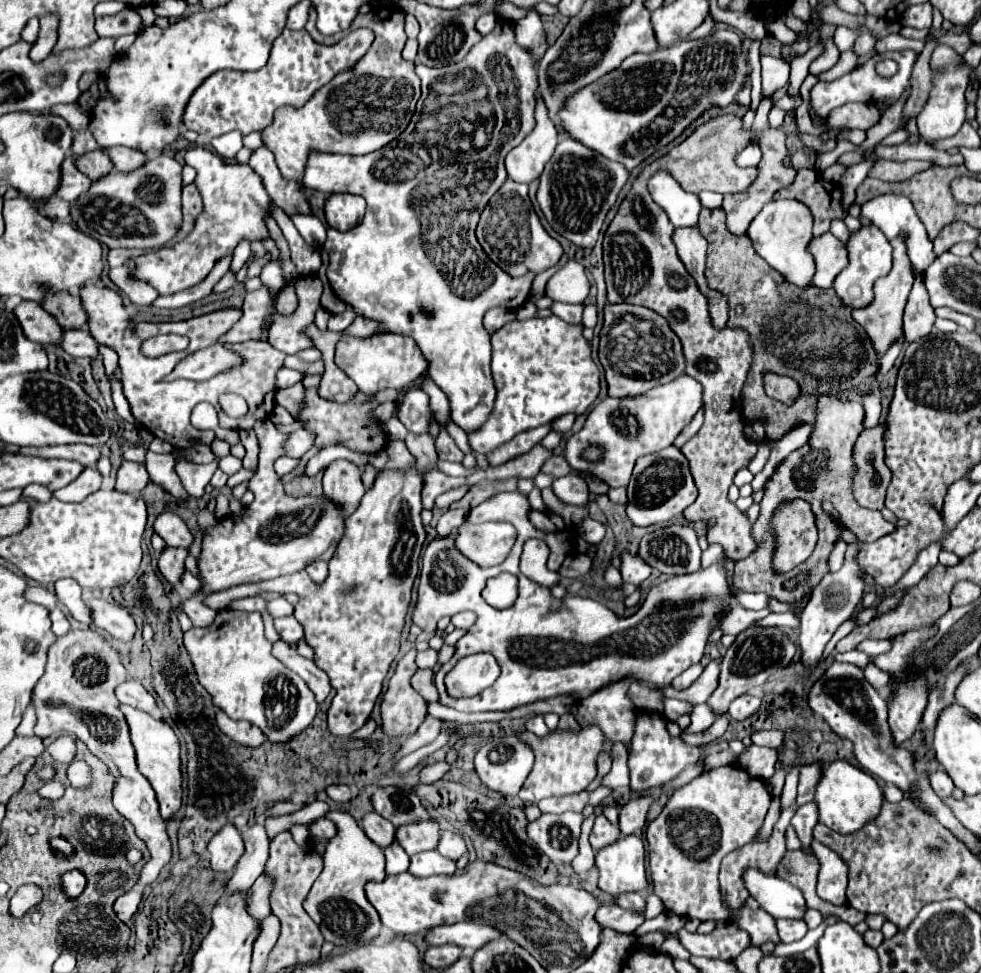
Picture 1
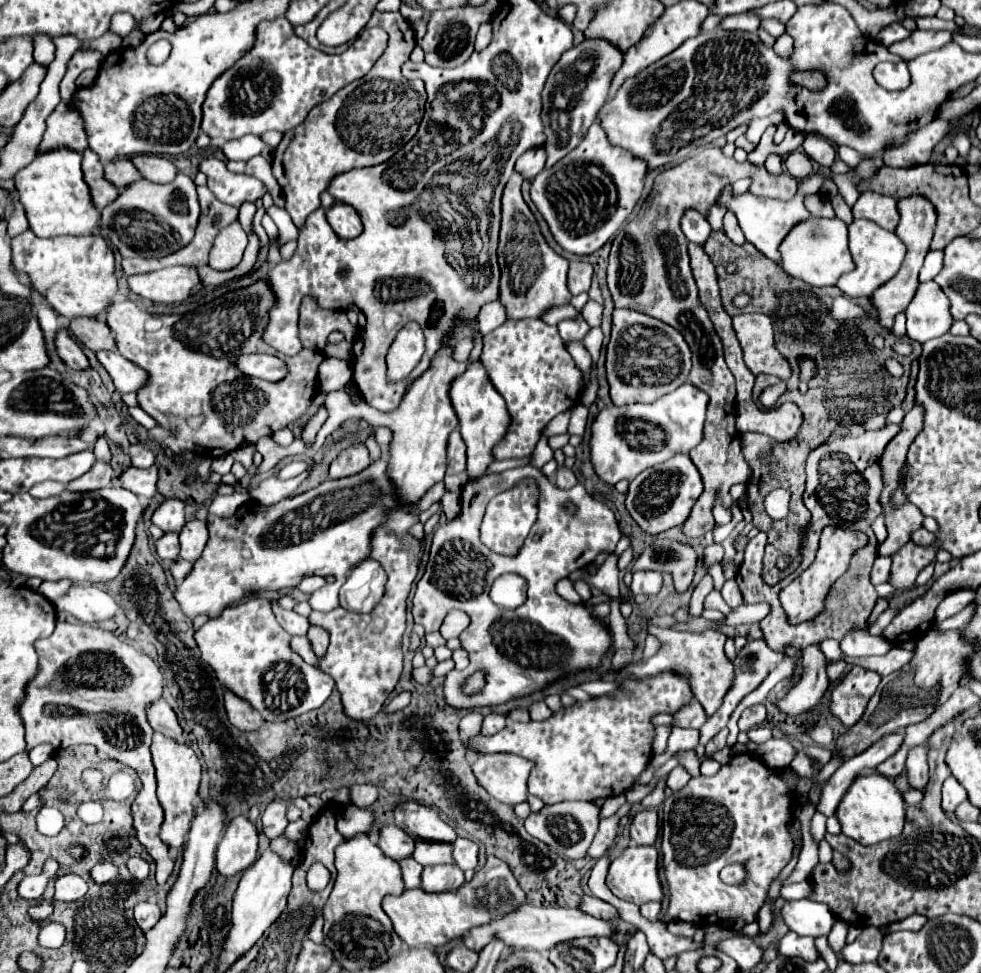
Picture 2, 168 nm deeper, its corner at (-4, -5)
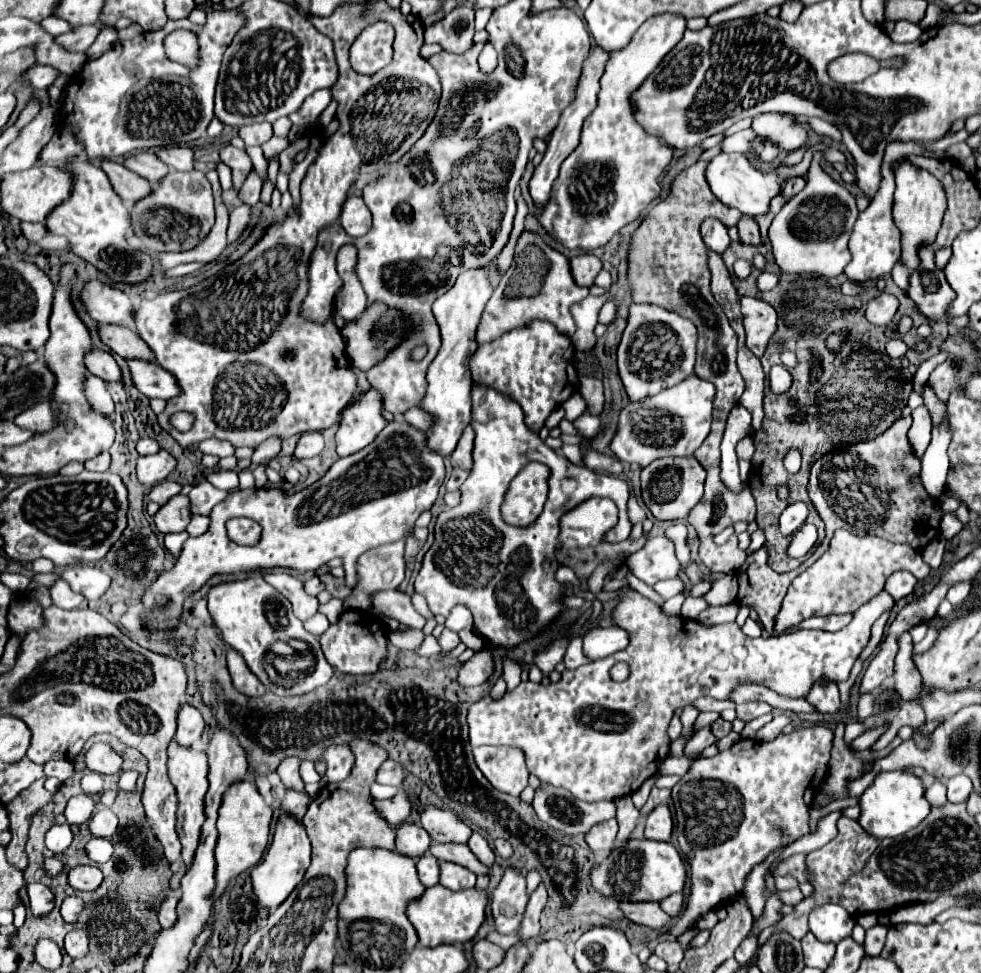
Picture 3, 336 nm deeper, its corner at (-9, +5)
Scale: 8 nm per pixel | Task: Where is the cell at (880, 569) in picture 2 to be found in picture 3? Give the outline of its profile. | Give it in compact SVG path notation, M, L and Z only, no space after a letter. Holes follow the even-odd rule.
M838 530L822 558L816 560L790 584L782 608L774 620L774 634L780 636L784 630L812 616L856 612L856 608L860 608L884 590L886 578L896 570L910 570L920 580L928 578L930 574L930 566L910 546L886 542L878 536L860 538L846 530Z

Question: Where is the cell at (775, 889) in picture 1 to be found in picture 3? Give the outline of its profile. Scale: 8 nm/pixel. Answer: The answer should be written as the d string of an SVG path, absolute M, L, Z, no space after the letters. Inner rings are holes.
M826 904L826 908L816 908L810 914L810 932L822 942L838 944L852 934L854 926L854 916L836 904Z

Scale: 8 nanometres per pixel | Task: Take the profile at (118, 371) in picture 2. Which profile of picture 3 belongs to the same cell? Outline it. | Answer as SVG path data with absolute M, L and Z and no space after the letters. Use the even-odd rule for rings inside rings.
M128 360L128 366L132 370L132 380L136 388L148 398L172 400L180 394L180 386L176 378L160 364L146 360Z

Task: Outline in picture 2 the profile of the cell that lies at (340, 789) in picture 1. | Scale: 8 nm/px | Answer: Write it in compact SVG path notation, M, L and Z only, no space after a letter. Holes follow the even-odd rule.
M353 786L349 790L349 802L357 808L367 808L377 800L377 788L375 786Z

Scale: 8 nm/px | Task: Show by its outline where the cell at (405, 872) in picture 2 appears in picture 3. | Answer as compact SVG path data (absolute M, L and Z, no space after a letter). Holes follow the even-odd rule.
M428 852L428 856L422 856L422 860L416 862L416 868L418 868L420 882L426 888L430 888L430 886L434 886L434 884L440 882L440 862L430 852Z

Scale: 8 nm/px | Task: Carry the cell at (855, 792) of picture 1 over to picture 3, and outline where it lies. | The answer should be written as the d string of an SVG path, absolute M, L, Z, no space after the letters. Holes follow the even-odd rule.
M882 772L876 776L874 784L860 796L860 826L876 838L902 836L908 830L916 828L928 814L930 802L924 796L924 784L910 772Z

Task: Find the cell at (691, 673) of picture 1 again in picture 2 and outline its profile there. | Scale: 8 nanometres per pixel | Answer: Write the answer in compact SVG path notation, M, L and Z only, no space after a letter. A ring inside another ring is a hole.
M697 700L685 704L683 708L679 708L677 712L673 712L673 724L671 726L679 726L679 728L701 728L705 724L705 712L701 708L701 704L697 704Z

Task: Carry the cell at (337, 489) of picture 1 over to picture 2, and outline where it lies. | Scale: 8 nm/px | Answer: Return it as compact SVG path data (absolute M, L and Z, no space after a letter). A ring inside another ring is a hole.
M363 444L353 446L349 450L343 450L337 460L333 460L331 468L329 468L329 478L331 480L339 480L345 476L353 476L363 472L369 466L369 452Z

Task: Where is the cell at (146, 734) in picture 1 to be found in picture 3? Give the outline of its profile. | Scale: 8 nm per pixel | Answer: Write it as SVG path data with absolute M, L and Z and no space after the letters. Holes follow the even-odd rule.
M172 740L170 748L168 748L168 772L170 772L170 780L176 786L178 792L178 800L180 800L180 816L182 816L182 830L180 830L180 842L182 842L182 858L186 862L186 866L192 864L196 848L198 848L198 840L200 840L200 828L206 822L206 814L204 814L204 796L208 792L208 764L206 764L206 754L196 752L192 748L182 748L178 746L176 740Z

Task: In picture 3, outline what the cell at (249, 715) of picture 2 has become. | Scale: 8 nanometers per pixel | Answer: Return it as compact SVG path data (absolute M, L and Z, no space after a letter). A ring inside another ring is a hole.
M228 648L226 656L228 656L228 670L234 686L246 696L262 696L266 692L266 686L250 672L250 668L244 664L244 658L232 648Z

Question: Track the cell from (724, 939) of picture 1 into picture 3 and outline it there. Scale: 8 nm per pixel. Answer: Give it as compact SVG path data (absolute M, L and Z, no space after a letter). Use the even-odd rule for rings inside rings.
M624 796L622 800L616 800L616 820L620 824L620 830L618 830L618 840L626 840L626 836L632 834L634 826L636 826L636 820L638 820L638 810L636 806L632 804L630 796Z

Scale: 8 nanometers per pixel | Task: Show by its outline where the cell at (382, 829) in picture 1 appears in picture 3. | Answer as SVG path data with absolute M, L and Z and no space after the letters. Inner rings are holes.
M400 824L398 826L398 840L396 850L408 858L420 858L430 848L430 834L418 824Z

